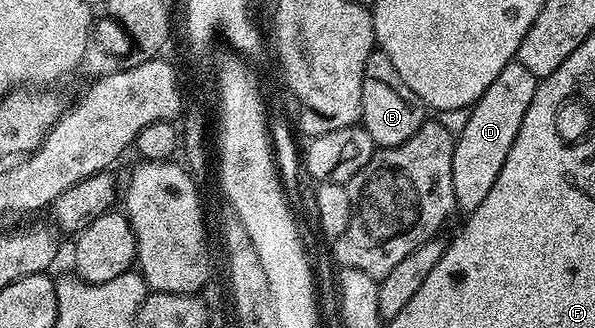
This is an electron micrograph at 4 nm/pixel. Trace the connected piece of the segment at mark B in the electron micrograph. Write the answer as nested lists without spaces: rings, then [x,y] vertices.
[[[373,51],[364,64],[364,82],[362,83],[362,107],[360,108],[360,121],[370,139],[378,147],[389,149],[395,145],[406,143],[414,131],[423,125],[426,120],[426,106],[406,82],[402,75],[394,71],[394,63],[386,59],[386,55]]]

